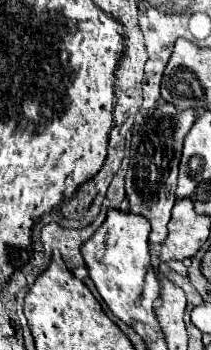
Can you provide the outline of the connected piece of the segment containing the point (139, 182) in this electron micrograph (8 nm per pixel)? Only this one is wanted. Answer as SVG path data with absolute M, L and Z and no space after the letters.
M161 101L145 117L145 123L139 127L139 131L131 139L131 161L125 175L125 191L129 199L129 209L135 215L143 215L151 225L151 233L149 233L151 245L159 245L167 237L167 223L171 219L171 209L175 203L173 189L177 187L181 145L193 121L195 121L193 111L177 113L173 105Z

